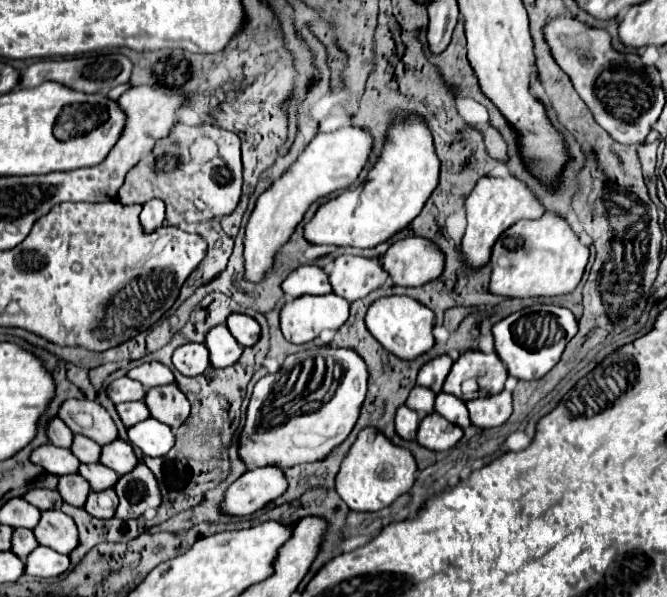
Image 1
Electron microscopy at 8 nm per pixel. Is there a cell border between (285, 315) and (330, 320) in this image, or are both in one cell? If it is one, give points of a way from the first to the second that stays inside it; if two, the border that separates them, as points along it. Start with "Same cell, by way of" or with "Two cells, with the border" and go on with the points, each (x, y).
Same cell, by way of (308, 317)

